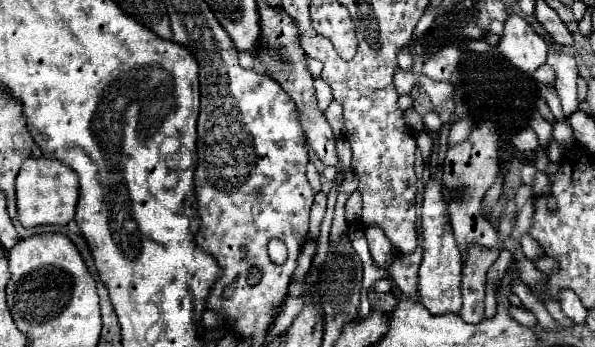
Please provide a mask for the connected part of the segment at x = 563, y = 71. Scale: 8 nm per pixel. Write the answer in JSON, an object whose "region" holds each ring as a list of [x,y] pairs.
{"region":[[[549,50],[547,64],[555,70],[557,80],[557,92],[563,104],[563,114],[569,118],[579,110],[579,100],[577,100],[577,66],[573,56],[561,56],[559,50]]]}

